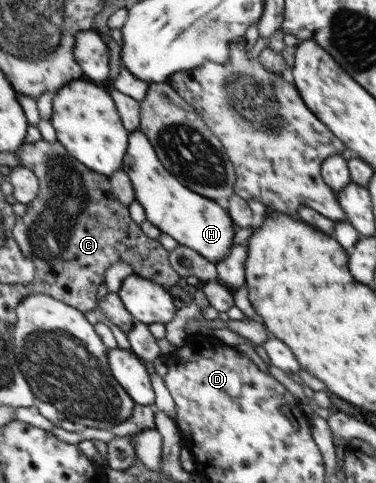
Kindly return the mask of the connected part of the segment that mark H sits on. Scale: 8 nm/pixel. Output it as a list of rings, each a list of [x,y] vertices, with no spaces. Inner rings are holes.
[[[140,130],[129,133],[127,152],[121,169],[131,179],[135,189],[135,201],[139,201],[144,208],[145,219],[158,227],[161,233],[167,233],[180,246],[193,249],[214,264],[230,255],[235,229],[227,209],[218,205],[216,200],[194,193],[194,190],[182,185],[178,178],[162,165],[154,146]]]

